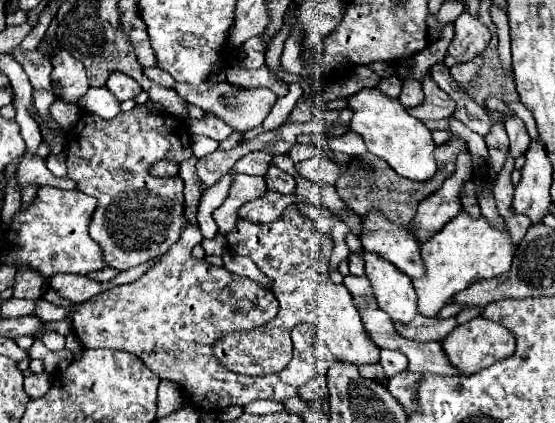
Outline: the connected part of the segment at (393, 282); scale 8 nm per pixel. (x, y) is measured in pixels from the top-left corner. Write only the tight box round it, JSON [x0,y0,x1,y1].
[364,253,418,323]

